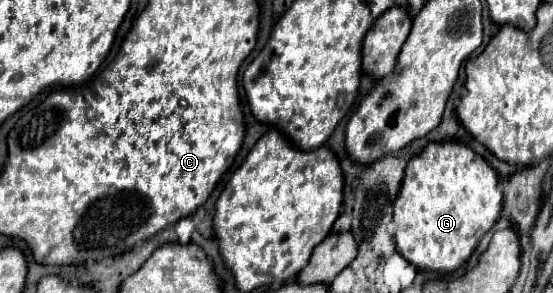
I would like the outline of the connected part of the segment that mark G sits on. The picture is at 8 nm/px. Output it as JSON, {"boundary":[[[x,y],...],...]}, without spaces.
{"boundary":[[[454,139],[428,143],[408,161],[394,203],[396,249],[418,269],[454,271],[500,217],[502,197],[498,173],[470,145]]]}

